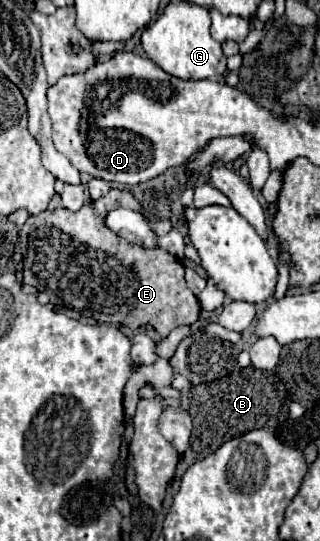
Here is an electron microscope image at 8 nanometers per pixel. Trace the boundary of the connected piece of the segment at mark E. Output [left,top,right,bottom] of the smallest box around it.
[18,197,200,339]

